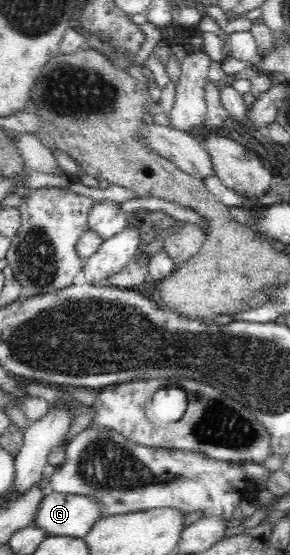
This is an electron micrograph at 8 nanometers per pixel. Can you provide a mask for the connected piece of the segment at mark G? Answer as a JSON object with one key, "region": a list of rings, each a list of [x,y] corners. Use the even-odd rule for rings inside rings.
{"region":[[[48,491],[40,500],[38,510],[36,510],[36,518],[32,520],[32,523],[42,529],[46,537],[84,537],[86,532],[90,531],[94,522],[101,517],[97,500],[90,499],[90,496]]]}

